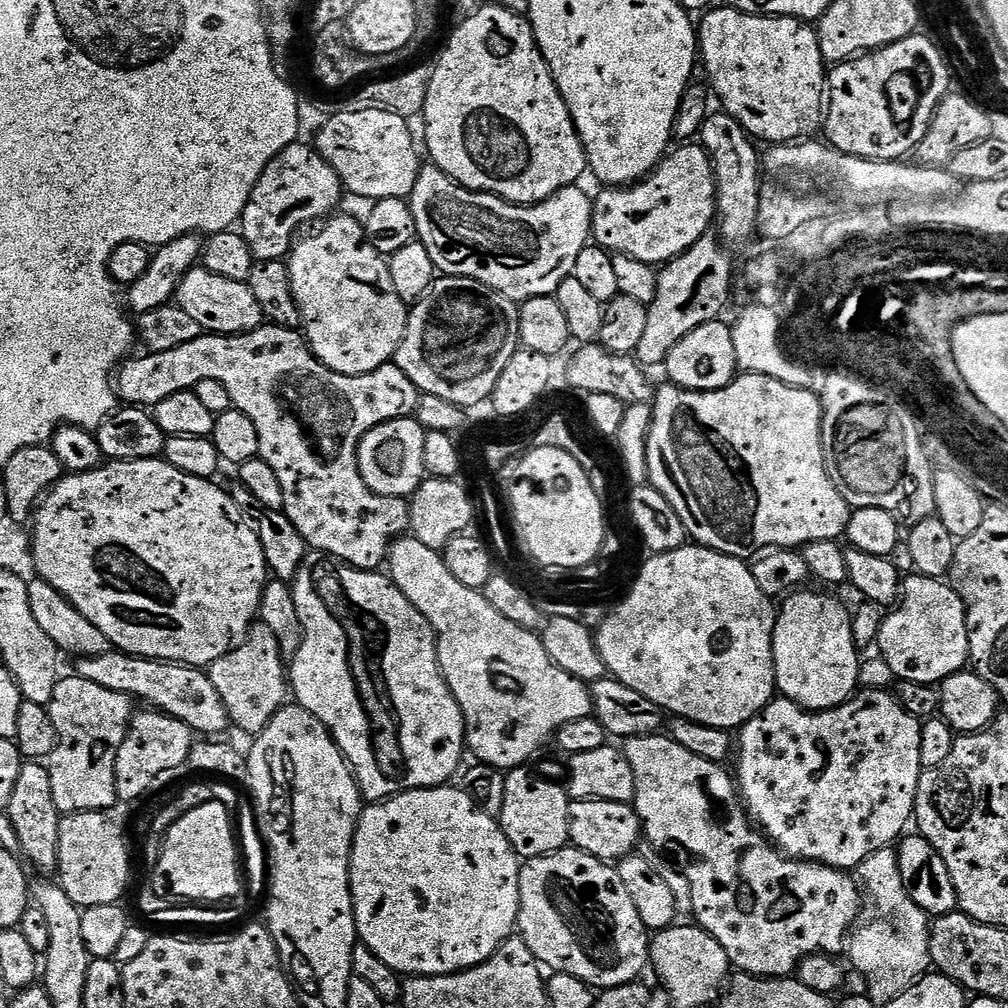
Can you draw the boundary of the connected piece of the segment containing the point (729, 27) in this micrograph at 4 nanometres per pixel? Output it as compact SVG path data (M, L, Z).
M727 6L713 7L705 11L698 20L698 56L702 61L702 68L708 71L707 83L711 91L720 99L719 106L725 113L735 118L745 129L748 135L757 141L765 140L764 144L790 144L803 141L805 138L812 138L821 131L822 117L826 111L826 61L822 58L816 29L811 23L795 20L793 16L752 16L748 12L740 12L737 8Z

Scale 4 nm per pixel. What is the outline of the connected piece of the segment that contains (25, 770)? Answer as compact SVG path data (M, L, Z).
M24 763L18 774L18 786L14 786L14 794L10 798L6 814L14 826L14 832L18 834L19 849L28 854L29 860L40 874L55 873L58 862L58 830L62 813L54 806L54 790L50 790L50 767L47 763Z

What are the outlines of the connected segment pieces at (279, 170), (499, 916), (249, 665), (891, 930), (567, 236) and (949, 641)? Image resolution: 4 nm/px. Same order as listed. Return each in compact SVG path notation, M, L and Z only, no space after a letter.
M297 142L286 146L286 150L278 153L270 162L270 166L262 170L262 178L258 178L244 207L244 214L238 221L253 257L256 260L284 260L291 253L293 243L297 239L296 231L303 224L315 225L331 217L339 209L336 207L340 204L340 195L345 195L345 192L346 189L340 183L338 174L330 166L330 162L326 162L326 158L322 158L311 143Z
M441 786L439 788L415 788L400 792L383 802L372 802L360 813L356 824L356 836L352 840L352 865L350 866L350 886L352 905L356 915L356 935L359 943L365 944L386 966L405 977L445 976L464 972L467 968L486 962L495 952L500 951L502 942L514 935L520 919L520 869L521 857L510 846L506 834L499 826L497 817L486 814L459 787Z
M259 622L253 623L244 641L233 652L209 664L206 671L210 682L214 682L214 690L222 697L231 727L251 734L258 734L268 725L272 715L284 707L290 692L290 676L278 638L274 638L270 626Z
M889 846L867 856L860 863L858 880L866 893L866 900L880 912L892 912L885 920L868 920L857 923L846 944L846 956L864 975L868 983L866 995L878 1006L886 1006L898 998L916 980L921 980L932 968L930 954L930 917L917 906L914 898L902 886L902 872L898 870L896 848Z
M435 166L421 167L410 197L418 243L426 246L437 273L474 278L513 302L553 295L560 283L572 275L578 254L590 244L592 201L593 197L587 196L580 186L573 186L558 190L541 204L509 204L489 192L472 192L462 187Z
M919 574L905 575L898 603L889 612L881 622L878 647L897 681L936 686L950 674L969 667L968 614L951 583Z

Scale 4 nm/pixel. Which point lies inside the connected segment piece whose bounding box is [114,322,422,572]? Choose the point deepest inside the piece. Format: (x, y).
(311, 420)

